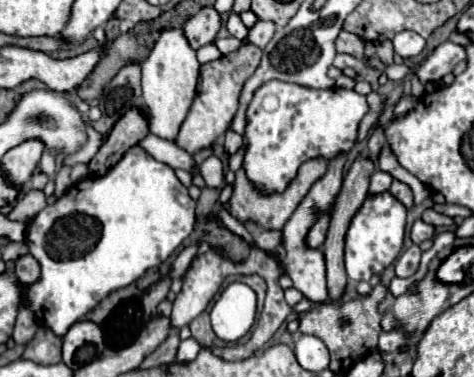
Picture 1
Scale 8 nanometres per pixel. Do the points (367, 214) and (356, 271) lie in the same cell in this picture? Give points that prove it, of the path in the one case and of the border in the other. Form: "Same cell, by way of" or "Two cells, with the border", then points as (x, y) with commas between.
Same cell, by way of (370, 235), (360, 257)

